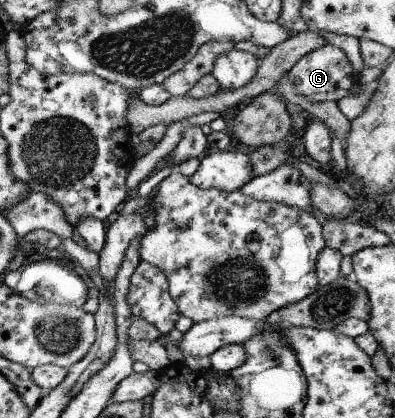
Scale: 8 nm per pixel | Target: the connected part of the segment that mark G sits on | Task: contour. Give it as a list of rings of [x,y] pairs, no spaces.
[[[329,43],[303,55],[286,72],[286,75],[289,82],[295,86],[296,93],[313,102],[337,102],[350,92],[355,82],[359,82],[355,67],[349,62],[344,51]]]

